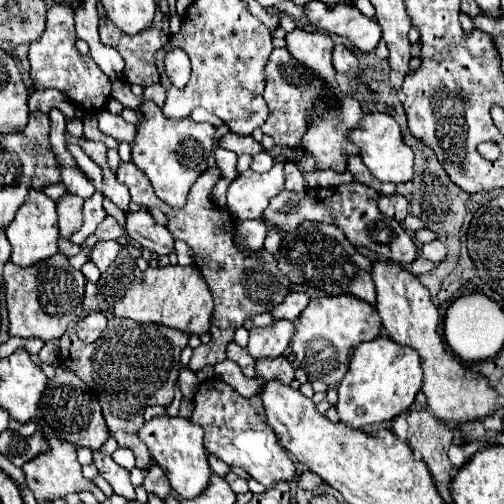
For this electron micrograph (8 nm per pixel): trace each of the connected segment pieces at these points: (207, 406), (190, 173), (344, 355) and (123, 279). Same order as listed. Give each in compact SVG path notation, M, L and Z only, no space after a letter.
M215 376L199 384L193 404L195 408L189 420L205 430L205 448L209 454L221 458L229 466L243 468L265 488L277 484L279 480L289 482L295 478L295 464L277 442L271 426L265 422L265 408L259 396L243 398L229 384L223 384L223 380Z
M145 102L141 106L143 122L139 124L139 136L131 146L133 164L151 180L155 194L173 208L183 208L187 202L187 194L195 180L207 170L207 158L213 150L215 126L203 122L197 124L191 118L183 120L167 120L161 114L161 108L153 102Z
M323 296L313 298L295 322L291 350L299 360L309 380L323 380L329 386L339 384L347 372L351 352L367 340L375 340L381 330L379 312L353 296Z
M123 248L117 260L101 274L97 282L97 300L101 312L111 312L117 318L131 318L139 324L163 324L197 336L209 332L211 326L213 296L195 266L147 268L141 272L127 248Z

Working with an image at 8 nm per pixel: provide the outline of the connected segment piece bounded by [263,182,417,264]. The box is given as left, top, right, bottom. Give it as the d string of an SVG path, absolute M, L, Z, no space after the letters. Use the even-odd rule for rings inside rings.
M359 182L339 184L329 190L307 190L303 194L283 190L275 198L271 198L269 206L263 212L263 218L265 218L265 222L279 228L281 232L293 232L305 220L333 224L343 230L343 234L347 236L347 240L353 246L363 246L363 248L379 254L385 260L409 264L417 258L417 246L413 242L413 236L407 234L399 222L395 222L379 212L377 210L377 192ZM291 202L295 202L295 212L283 212L283 208L289 208Z

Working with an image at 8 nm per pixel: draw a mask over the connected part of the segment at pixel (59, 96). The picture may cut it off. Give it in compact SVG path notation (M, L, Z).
M41 90L33 92L29 98L29 110L48 114L51 109L59 109L66 119L76 118L73 103L59 90Z

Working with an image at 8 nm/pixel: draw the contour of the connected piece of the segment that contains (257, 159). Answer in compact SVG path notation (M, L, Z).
M261 152L261 154L253 156L253 162L251 162L253 172L263 172L263 170L269 170L271 166L273 166L273 158L267 152Z

